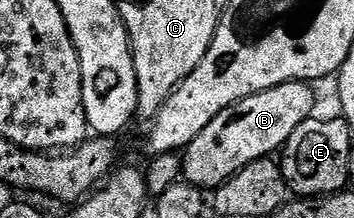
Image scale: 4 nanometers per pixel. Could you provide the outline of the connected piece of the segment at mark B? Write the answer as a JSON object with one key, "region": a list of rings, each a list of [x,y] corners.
{"region":[[[285,82],[224,108],[224,112],[186,146],[182,154],[183,179],[199,186],[203,192],[213,192],[248,164],[281,151],[292,132],[315,113],[314,94],[310,89],[304,82]]]}

